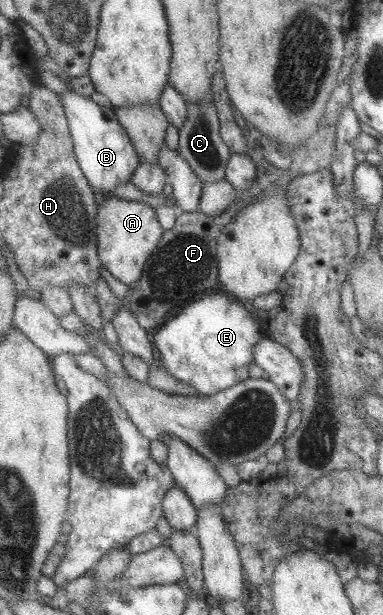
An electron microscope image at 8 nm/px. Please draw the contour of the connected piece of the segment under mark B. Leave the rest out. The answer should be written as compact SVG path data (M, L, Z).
M66 88L66 91L60 94L59 100L67 119L78 167L88 180L92 191L98 190L105 197L113 195L116 186L130 180L132 172L141 164L128 134L116 121L112 108L98 105L89 97L76 93L72 88Z

